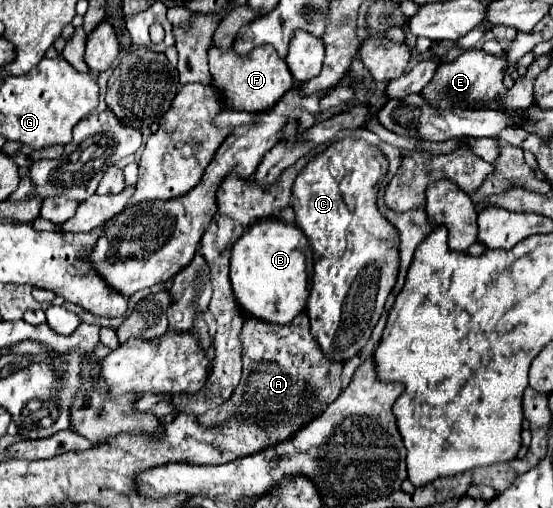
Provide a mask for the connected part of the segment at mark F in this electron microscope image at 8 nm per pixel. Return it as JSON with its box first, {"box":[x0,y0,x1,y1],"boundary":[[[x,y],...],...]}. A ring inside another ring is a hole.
{"box":[209,46,295,112],"boundary":[[[259,46],[259,50],[253,50],[247,58],[239,58],[233,50],[209,48],[209,70],[225,110],[231,112],[267,112],[295,86],[285,60],[281,60],[269,46]]]}

